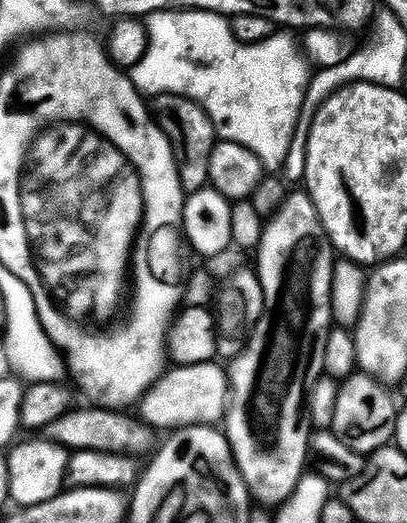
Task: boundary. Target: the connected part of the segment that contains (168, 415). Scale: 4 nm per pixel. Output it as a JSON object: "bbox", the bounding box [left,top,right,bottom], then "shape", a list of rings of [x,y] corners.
{"bbox":[140,362,231,429],"shape":[[[216,362],[200,363],[194,367],[174,366],[166,370],[161,378],[157,380],[140,400],[140,418],[154,429],[169,427],[168,429],[180,429],[183,427],[196,427],[198,425],[217,425],[224,420],[227,408],[231,402],[231,380],[224,366],[217,367]]]}

